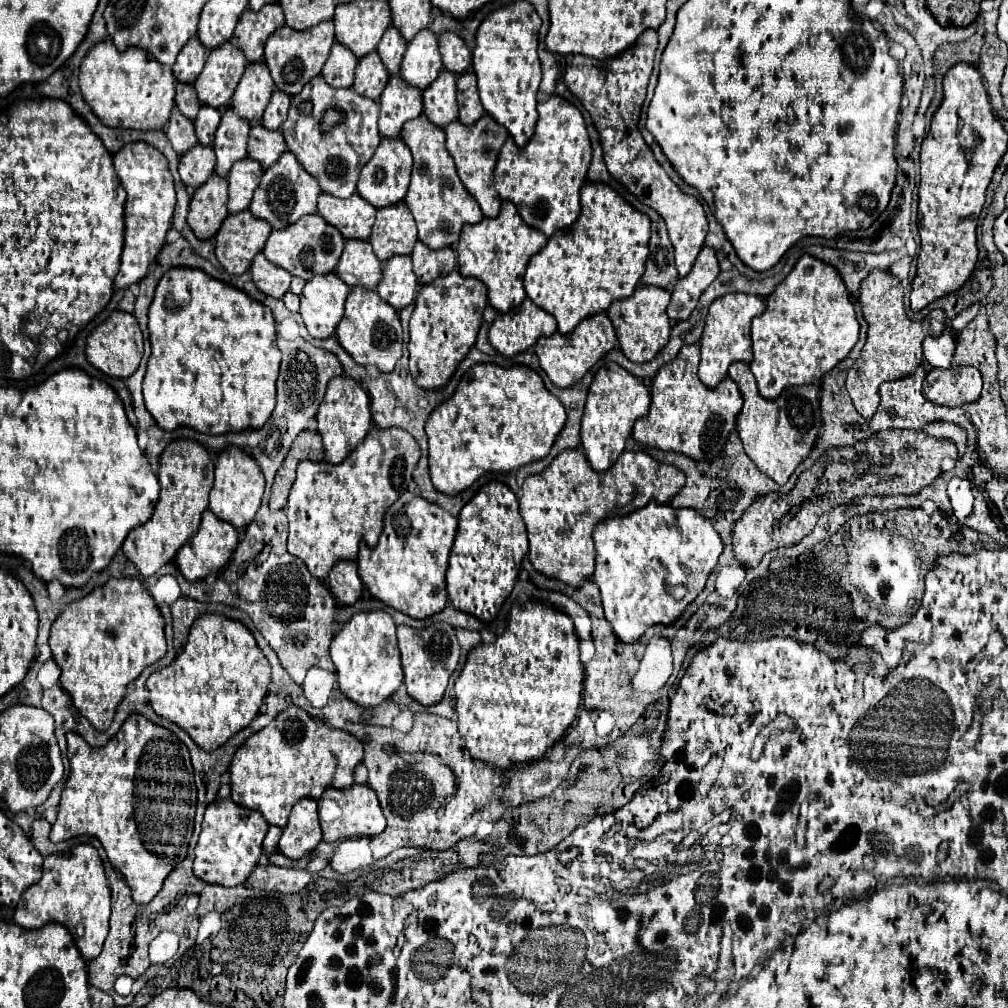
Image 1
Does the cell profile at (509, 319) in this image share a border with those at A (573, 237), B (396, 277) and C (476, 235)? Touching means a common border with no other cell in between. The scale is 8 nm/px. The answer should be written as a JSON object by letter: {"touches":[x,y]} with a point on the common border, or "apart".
{"A":{"touches":[544,310]},"B":"apart","C":{"touches":[513,310]}}

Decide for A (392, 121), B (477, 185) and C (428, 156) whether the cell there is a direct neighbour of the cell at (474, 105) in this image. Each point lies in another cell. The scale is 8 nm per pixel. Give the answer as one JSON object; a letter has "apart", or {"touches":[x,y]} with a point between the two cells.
{"A":"apart","B":{"touches":[470,124]},"C":"apart"}

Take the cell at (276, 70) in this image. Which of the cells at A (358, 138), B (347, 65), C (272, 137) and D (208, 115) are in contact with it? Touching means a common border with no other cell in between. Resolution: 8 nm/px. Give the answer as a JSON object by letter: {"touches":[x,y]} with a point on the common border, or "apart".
{"A":{"touches":[305,85]},"B":{"touches":[327,58]},"C":"apart","D":"apart"}

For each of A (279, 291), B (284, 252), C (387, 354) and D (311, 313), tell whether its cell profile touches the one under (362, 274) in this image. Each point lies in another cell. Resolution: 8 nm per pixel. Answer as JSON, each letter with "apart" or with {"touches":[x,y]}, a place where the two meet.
{"A":"apart","B":{"touches":[340,256]},"C":{"touches":[364,287]},"D":{"touches":[342,280]}}

